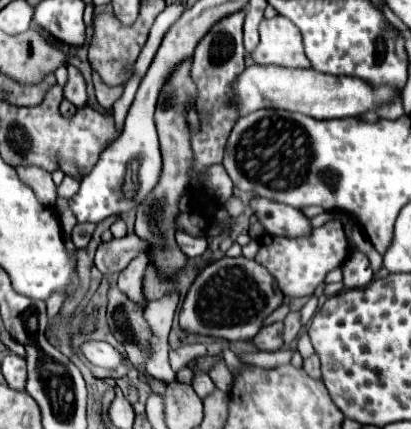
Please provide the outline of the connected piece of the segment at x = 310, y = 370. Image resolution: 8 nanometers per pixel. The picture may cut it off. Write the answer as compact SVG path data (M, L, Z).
M317 355L305 359L303 369L307 371L307 375L313 375L313 379L321 379L321 369L319 369L319 357Z

